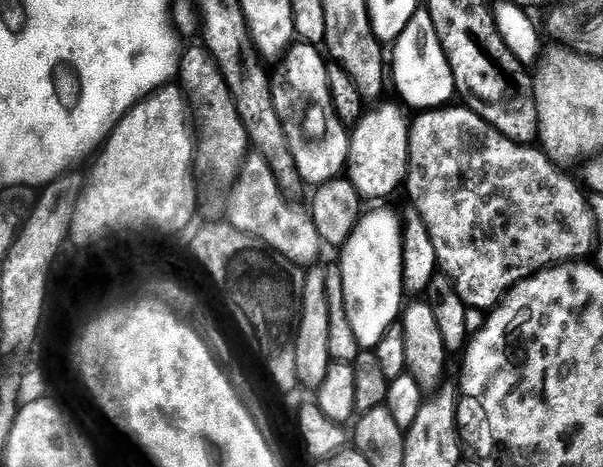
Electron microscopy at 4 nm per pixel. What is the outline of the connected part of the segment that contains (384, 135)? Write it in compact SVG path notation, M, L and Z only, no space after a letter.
M385 103L370 107L351 128L347 179L353 183L355 190L359 190L362 201L365 202L385 202L388 196L396 194L397 188L399 192L404 185L405 175L409 173L410 121L407 116L405 120L406 109L400 103Z

